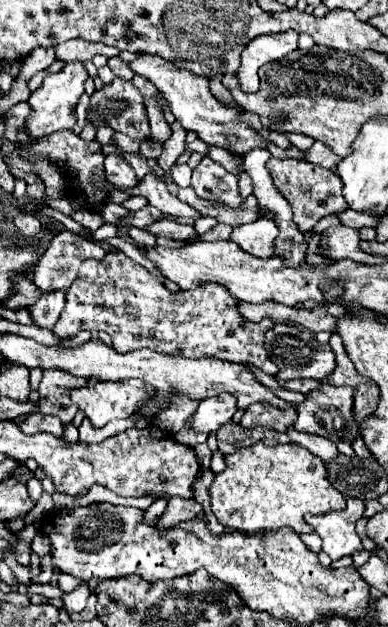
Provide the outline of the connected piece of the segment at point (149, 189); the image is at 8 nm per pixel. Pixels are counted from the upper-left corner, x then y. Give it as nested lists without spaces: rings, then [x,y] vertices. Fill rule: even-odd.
[[[148,172],[148,176],[144,180],[140,180],[138,186],[134,186],[132,190],[128,190],[128,194],[132,196],[144,196],[148,198],[148,202],[152,206],[156,206],[158,210],[162,210],[164,214],[172,214],[172,216],[194,216],[198,218],[200,214],[190,208],[186,202],[174,198],[168,190],[166,184],[160,180],[160,176],[156,176],[154,172]]]

